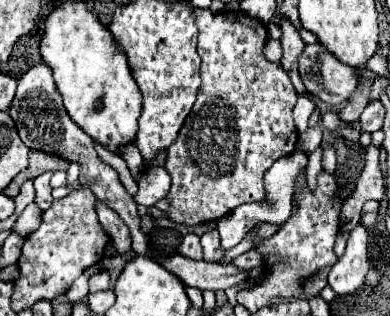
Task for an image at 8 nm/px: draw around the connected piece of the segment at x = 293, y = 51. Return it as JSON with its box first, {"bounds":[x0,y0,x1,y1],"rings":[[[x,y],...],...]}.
{"bounds":[279,20,309,96],"rings":[[[281,20],[279,26],[281,26],[281,30],[283,30],[283,36],[281,36],[281,46],[283,46],[281,64],[283,64],[283,68],[289,72],[289,78],[291,78],[291,82],[293,82],[295,90],[309,96],[309,92],[303,88],[303,82],[301,82],[301,78],[299,78],[299,70],[297,70],[299,52],[303,52],[305,42],[303,42],[299,30],[297,30],[289,20]]]}

